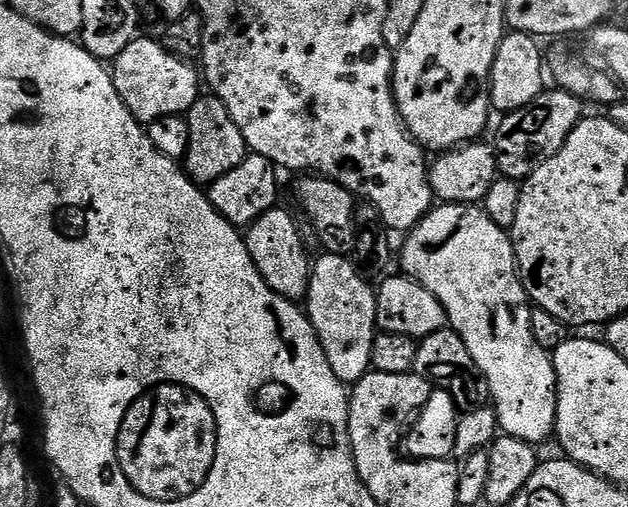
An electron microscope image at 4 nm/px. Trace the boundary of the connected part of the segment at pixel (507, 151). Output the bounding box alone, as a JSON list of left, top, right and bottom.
[492,88,584,180]

